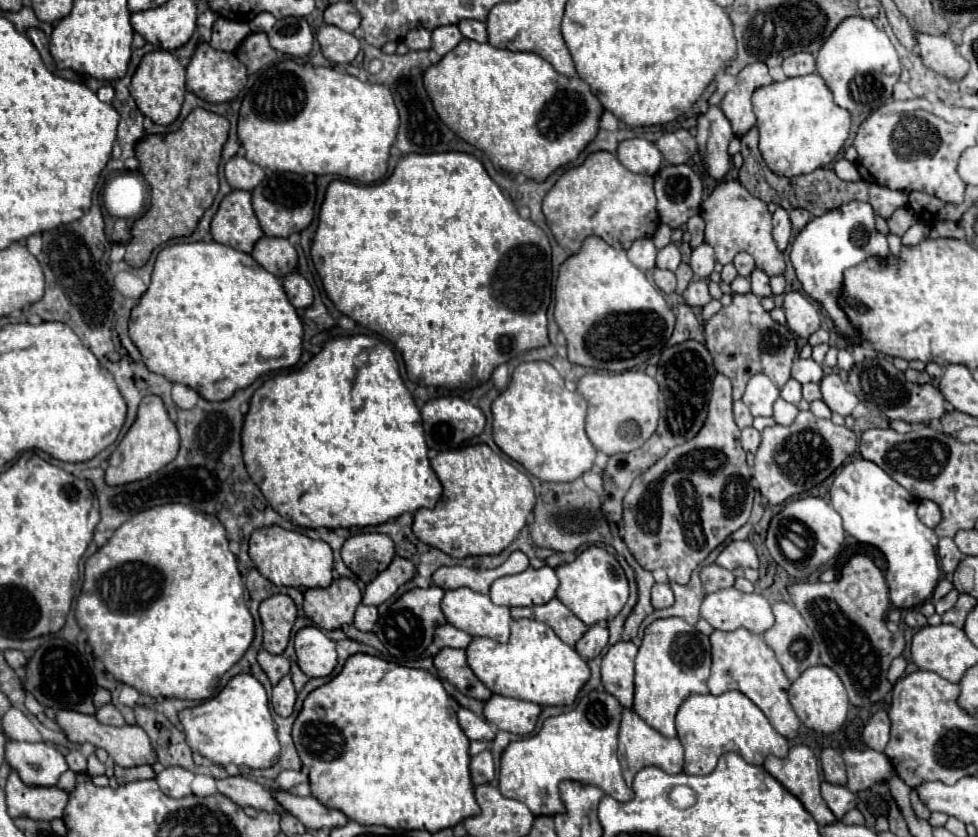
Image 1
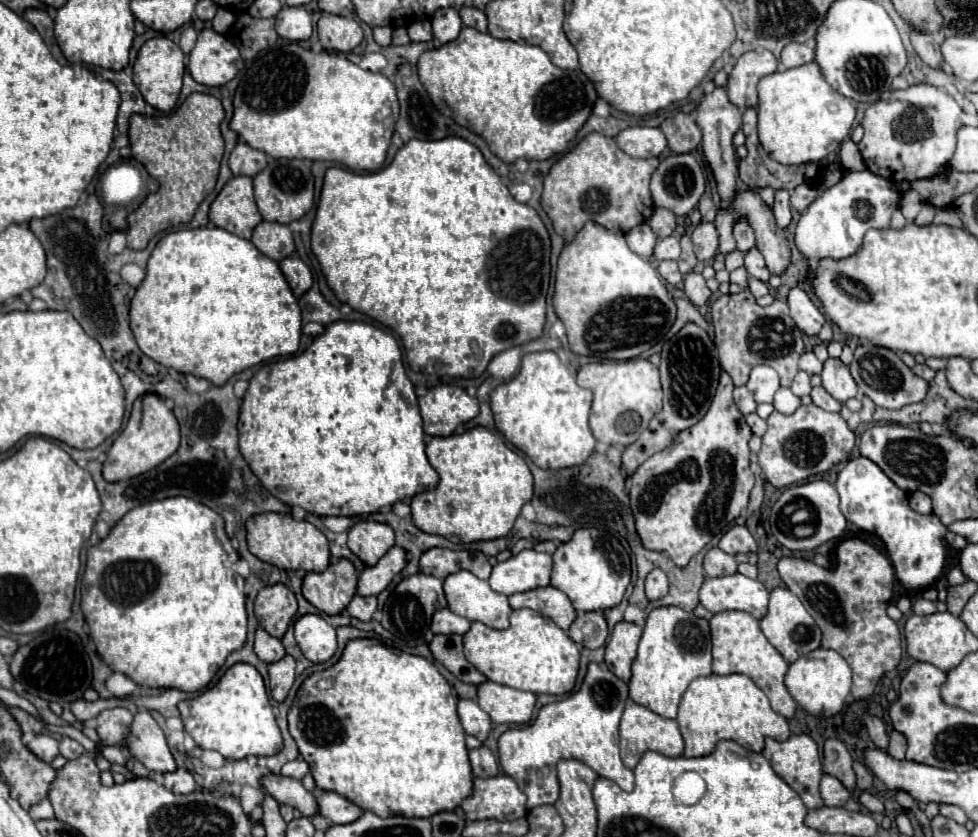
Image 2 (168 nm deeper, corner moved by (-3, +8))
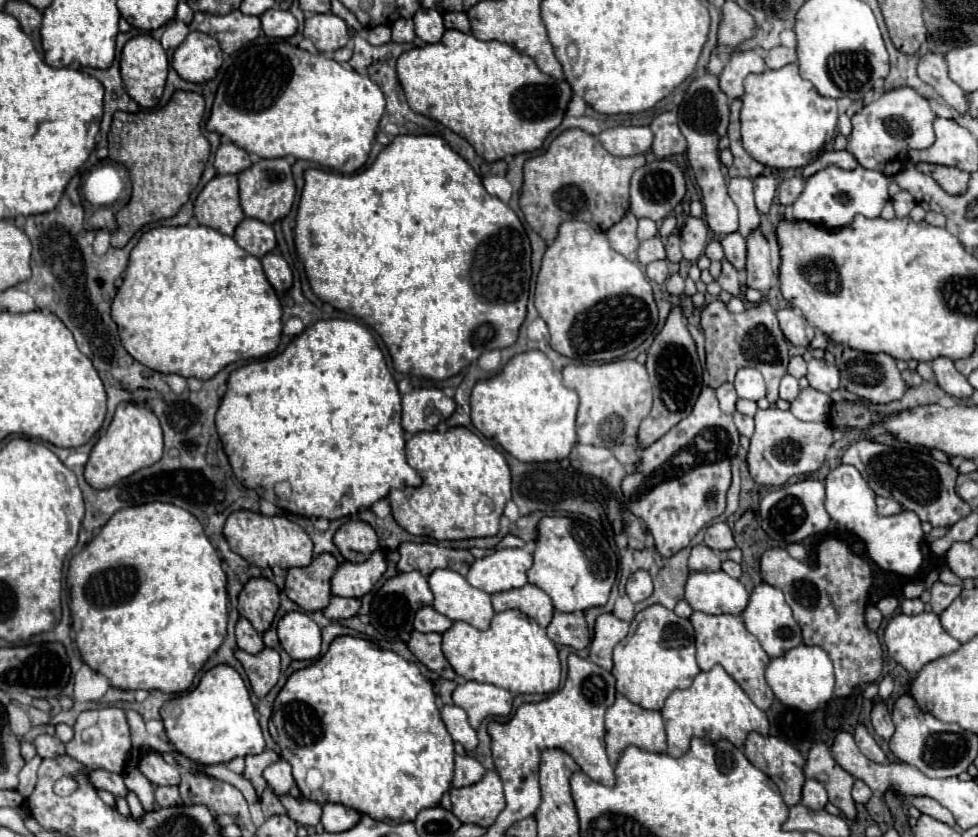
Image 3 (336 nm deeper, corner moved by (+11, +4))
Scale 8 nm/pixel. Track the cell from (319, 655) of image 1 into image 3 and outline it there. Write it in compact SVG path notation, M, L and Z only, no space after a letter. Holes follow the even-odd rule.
M286 613L278 621L278 637L292 659L316 659L320 655L320 627L306 613Z

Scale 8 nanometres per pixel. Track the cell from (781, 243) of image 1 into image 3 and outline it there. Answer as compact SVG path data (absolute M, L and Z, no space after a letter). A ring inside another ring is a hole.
M762 175L754 179L754 195L756 195L756 207L760 213L768 213L772 199L776 195L776 185L778 181L772 175Z

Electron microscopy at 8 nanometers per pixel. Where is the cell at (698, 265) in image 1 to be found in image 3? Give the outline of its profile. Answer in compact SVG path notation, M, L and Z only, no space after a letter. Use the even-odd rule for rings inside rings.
M688 217L686 225L680 231L680 239L682 239L684 259L686 261L696 261L704 253L704 249L706 249L708 225L702 219Z

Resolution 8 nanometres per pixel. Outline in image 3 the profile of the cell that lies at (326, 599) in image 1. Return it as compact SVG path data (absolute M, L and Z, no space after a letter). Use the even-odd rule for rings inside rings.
M330 553L318 555L308 567L290 569L286 575L286 595L306 613L322 611L332 599L330 579L338 569L338 561Z

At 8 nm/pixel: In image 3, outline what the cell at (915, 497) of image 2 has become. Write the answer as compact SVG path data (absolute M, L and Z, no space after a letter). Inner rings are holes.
M876 497L876 505L878 505L878 513L882 513L882 515L896 515L896 513L902 513L902 503L900 503L900 501L894 501L894 499Z

